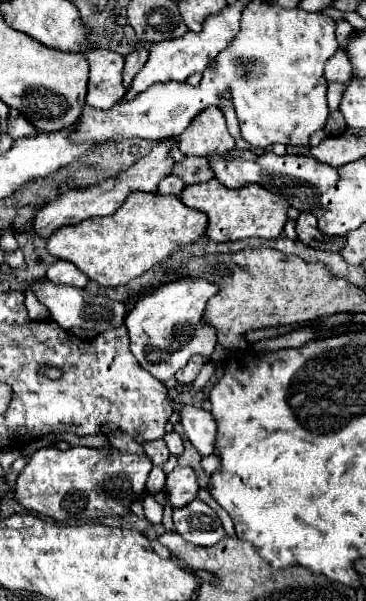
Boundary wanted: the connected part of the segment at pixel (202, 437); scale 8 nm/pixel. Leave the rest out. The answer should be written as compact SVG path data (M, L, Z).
M173 401L173 409L181 413L181 425L185 429L187 439L193 443L193 447L203 455L215 453L215 437L217 437L217 425L209 411L197 409L193 405L179 405Z

